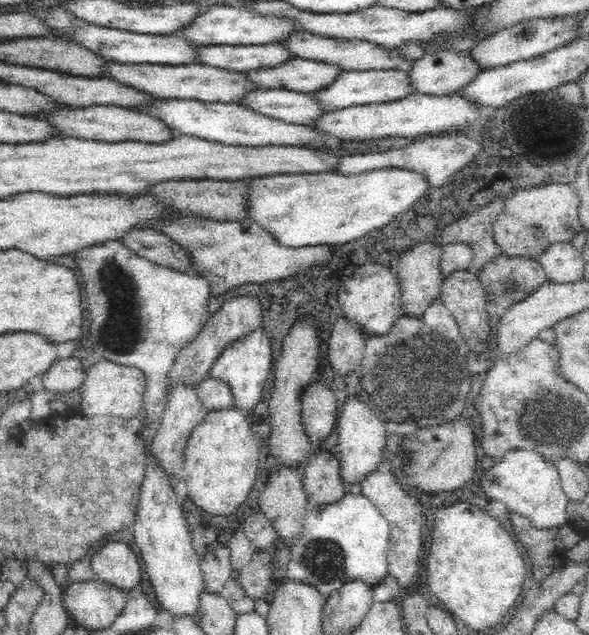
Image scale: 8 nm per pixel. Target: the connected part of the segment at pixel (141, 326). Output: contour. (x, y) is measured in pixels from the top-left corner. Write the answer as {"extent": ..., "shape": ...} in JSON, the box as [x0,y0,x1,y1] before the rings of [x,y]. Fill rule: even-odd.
{"extent":[73,240,213,449],"shape":[[[115,240],[83,249],[73,256],[77,261],[77,268],[85,280],[86,306],[88,306],[89,316],[91,316],[90,330],[86,336],[91,338],[95,352],[99,352],[99,355],[109,362],[139,368],[147,378],[143,397],[143,413],[148,418],[144,442],[149,449],[149,444],[159,428],[159,422],[161,422],[161,416],[163,416],[163,410],[166,407],[167,380],[170,378],[169,372],[175,358],[187,343],[197,338],[212,315],[207,311],[207,304],[213,297],[210,291],[210,282],[199,274],[185,274],[183,271],[167,268],[141,258],[128,246]]]}

